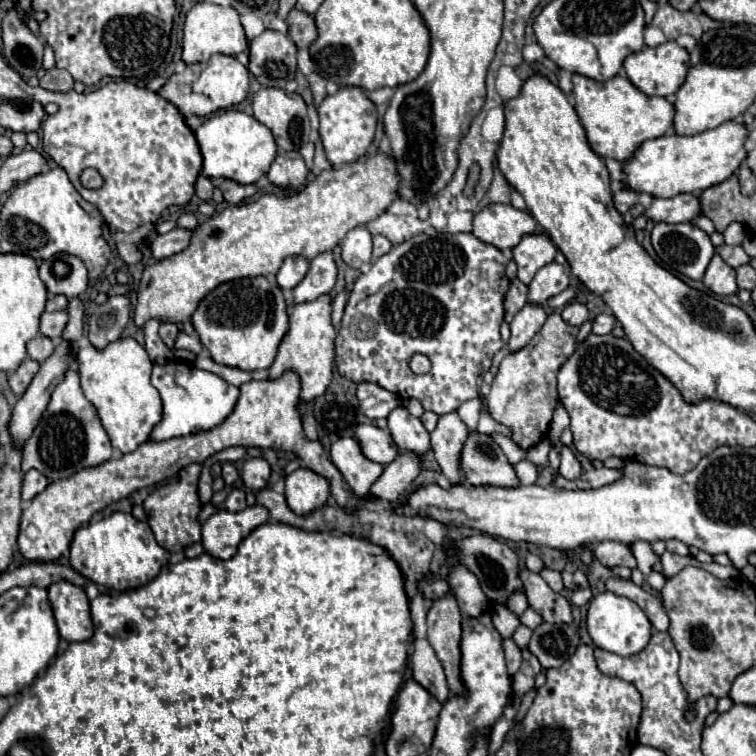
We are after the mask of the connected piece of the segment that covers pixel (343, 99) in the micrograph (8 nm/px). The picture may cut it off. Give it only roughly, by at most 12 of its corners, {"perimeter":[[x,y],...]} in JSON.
{"perimeter":[[340,87],[318,107],[330,163],[366,155],[376,105],[360,87]]}

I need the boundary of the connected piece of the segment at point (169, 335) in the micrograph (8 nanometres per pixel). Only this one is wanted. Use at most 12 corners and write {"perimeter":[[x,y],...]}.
{"perimeter":[[164,321],[160,337],[168,347],[174,345],[178,333],[176,323]]}

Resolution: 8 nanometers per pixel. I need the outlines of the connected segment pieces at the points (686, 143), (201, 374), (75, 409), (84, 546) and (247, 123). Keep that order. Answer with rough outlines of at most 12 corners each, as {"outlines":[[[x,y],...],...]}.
{"outlines":[[[726,121],[666,133],[624,163],[626,187],[652,197],[704,191],[748,155],[748,127]],[[190,363],[154,365],[162,419],[150,441],[222,423],[238,387]],[[76,371],[22,449],[22,473],[68,479],[112,457]],[[112,513],[74,533],[70,565],[116,591],[170,561],[152,529]],[[244,111],[194,133],[202,175],[256,183],[276,157],[272,131]]]}

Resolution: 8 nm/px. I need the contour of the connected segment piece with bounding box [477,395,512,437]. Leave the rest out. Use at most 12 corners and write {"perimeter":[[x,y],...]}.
{"perimeter":[[480,395],[482,413],[477,431],[494,435],[512,437],[510,427],[492,419],[486,409],[486,397]]}

